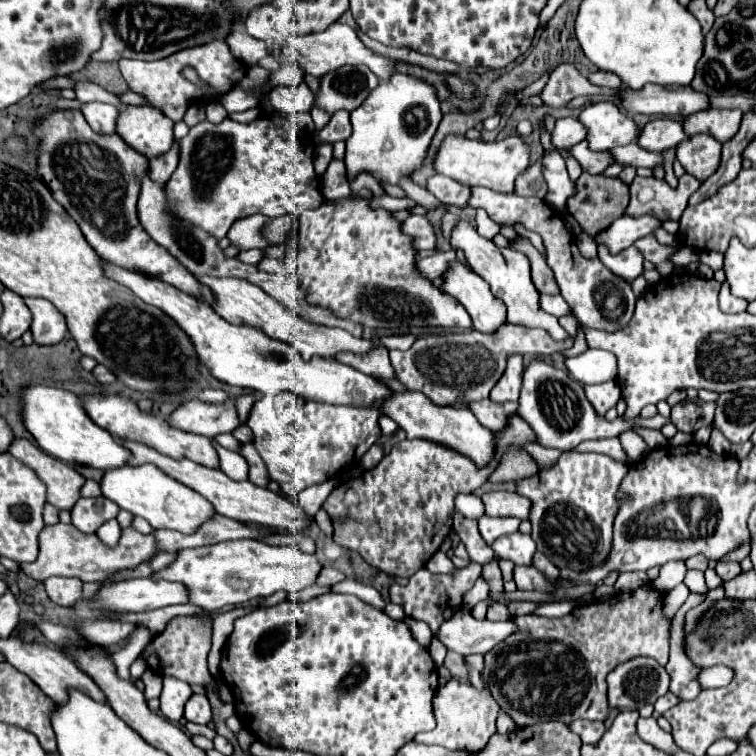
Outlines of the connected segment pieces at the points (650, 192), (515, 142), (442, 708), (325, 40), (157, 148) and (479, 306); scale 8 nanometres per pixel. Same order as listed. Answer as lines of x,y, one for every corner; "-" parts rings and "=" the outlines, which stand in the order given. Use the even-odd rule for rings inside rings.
689,173
679,177
677,189
673,189
665,179
657,177
635,177
629,185
629,205
627,213
629,217
641,217
651,213
653,217
659,217
659,221
675,219
679,221
683,209
687,207
687,199
691,193
699,189
701,181
691,177
=
451,133
445,135
445,139
441,141
437,155
433,159
433,169
441,175
461,181
463,185
481,185
493,191
511,193
515,177
527,169
527,163
529,163
529,147
517,135
507,137
503,141
487,143
487,141
473,141
467,139
465,135
=
449,681
443,689
435,693
433,711
437,727
431,733
415,735
417,743
441,745
449,751
463,751
463,749
479,751
481,747
487,745
491,735
495,733
495,719
499,715
499,705
495,703
487,687
483,691
477,691
473,685
461,681
=
339,21
331,23
325,31
317,31
317,33
307,33
303,37
291,37
291,59
295,59
295,63
305,71
305,75
315,75
321,77
329,71
339,69
341,65
367,65
375,75
379,75
381,79
389,79
391,73
395,73
395,63
393,59
385,59
379,57
375,53
371,53
361,39
357,37
357,33
349,27
343,25
=
131,107
121,109
117,119
117,135
147,159
155,159
171,149
173,121
155,107
=
455,261
445,273
445,283
441,289
453,295
467,309
473,329
495,333
495,329
507,323
507,311
503,309
503,303
495,301
487,289
487,283
459,261

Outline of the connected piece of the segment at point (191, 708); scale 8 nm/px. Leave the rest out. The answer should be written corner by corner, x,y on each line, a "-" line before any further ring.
191,695
185,703
185,719
193,723
209,723
211,721
211,705
205,695

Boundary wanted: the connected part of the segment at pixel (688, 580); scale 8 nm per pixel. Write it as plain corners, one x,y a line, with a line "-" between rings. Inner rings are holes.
691,569
687,571
687,577
685,577
685,585
693,591
693,593
707,593
707,585
705,585
705,577
703,577
703,571
697,571
697,569

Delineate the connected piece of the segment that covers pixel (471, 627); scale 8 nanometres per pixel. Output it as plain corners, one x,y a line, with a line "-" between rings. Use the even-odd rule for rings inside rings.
459,609
449,621
443,621
433,637
439,639
449,651
465,657
471,653
483,655
491,651
515,629
513,621
493,623
489,619
475,619
467,609

